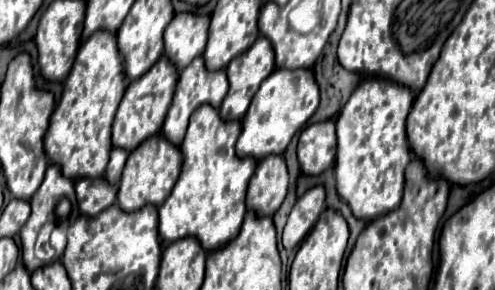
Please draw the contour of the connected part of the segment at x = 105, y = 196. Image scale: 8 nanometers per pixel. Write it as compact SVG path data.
M80 178L74 182L78 206L84 216L96 216L116 202L116 188L106 178Z

